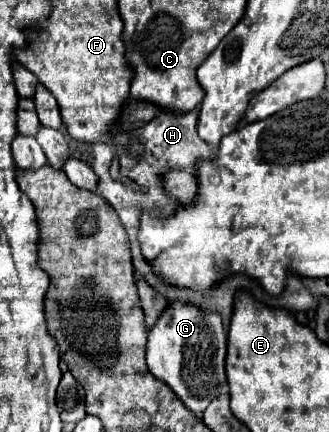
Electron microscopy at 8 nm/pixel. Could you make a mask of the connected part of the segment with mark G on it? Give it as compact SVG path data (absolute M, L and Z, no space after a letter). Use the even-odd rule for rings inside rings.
M175 302L165 308L147 340L147 366L151 374L165 382L187 410L201 414L209 402L221 394L225 378L225 326L217 312L203 312L195 306Z

